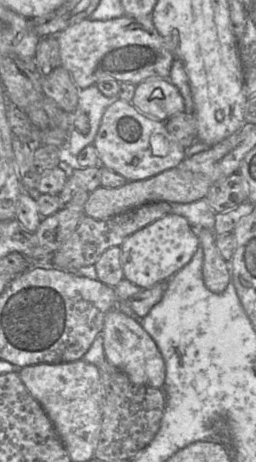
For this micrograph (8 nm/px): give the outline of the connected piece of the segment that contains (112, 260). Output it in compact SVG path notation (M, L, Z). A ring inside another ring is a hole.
M120 247L107 249L94 264L87 270L79 270L78 274L91 280L98 280L102 284L115 287L124 278L121 262Z

